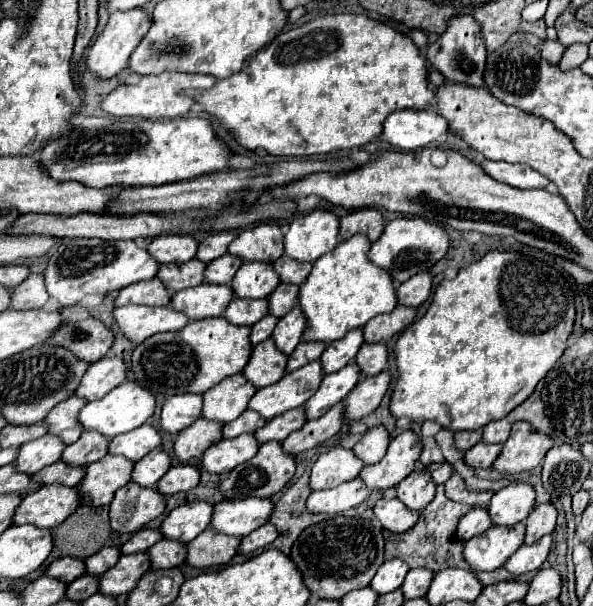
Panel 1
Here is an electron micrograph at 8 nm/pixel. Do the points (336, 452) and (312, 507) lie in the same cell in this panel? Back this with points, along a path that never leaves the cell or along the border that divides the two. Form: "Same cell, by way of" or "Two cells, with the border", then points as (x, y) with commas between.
Two cells, with the border (312, 490), (332, 489), (341, 485), (341, 483), (347, 483), (347, 481), (352, 481), (353, 479), (355, 479), (355, 477), (358, 477)

